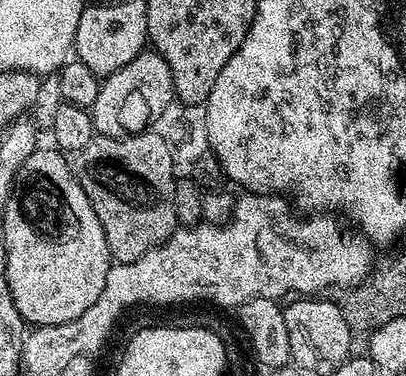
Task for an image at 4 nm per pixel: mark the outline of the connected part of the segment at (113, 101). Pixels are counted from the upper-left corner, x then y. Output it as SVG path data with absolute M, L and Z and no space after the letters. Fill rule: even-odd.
M144 50L137 54L137 58L133 58L133 62L121 66L121 70L100 83L97 102L93 102L89 111L98 135L121 138L148 131L161 110L165 110L165 106L169 106L174 100L173 74L165 58L161 58L161 54L154 50Z

